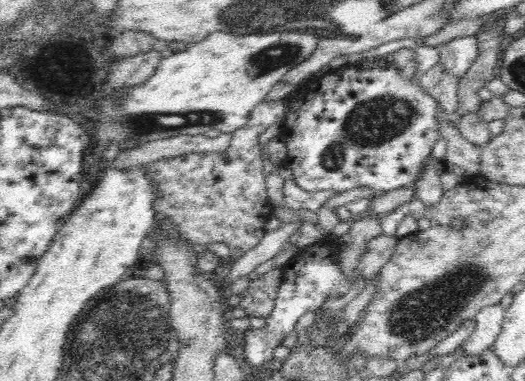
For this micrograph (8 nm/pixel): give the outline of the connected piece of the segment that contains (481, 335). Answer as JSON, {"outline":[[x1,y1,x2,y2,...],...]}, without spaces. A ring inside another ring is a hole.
{"outline":[[500,303,486,306,475,315,475,330,463,342,461,356,480,356,490,349,500,333,505,309]]}

